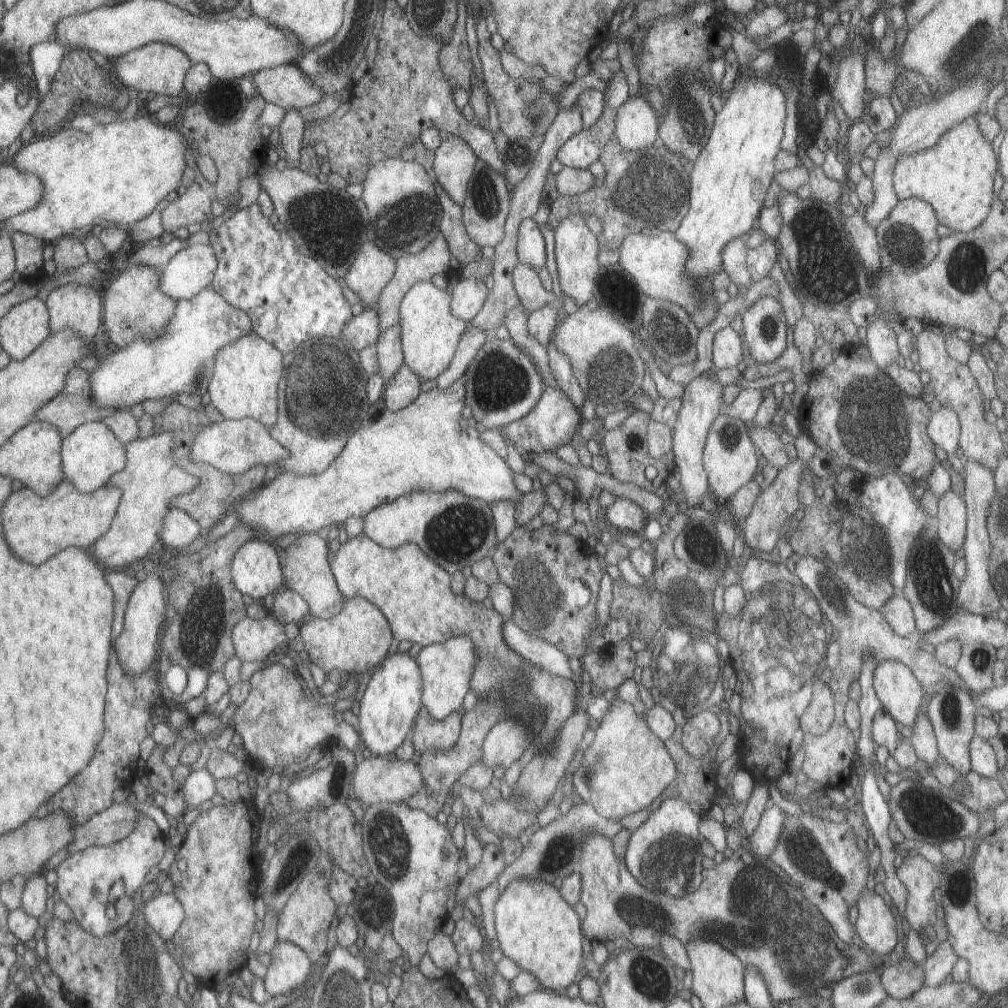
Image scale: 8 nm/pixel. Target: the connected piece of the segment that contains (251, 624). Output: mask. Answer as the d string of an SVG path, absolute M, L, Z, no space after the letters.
M269 614L263 620L255 620L249 616L235 628L237 658L241 662L265 660L277 648L293 646L295 630L299 630L299 624L283 624L273 614Z

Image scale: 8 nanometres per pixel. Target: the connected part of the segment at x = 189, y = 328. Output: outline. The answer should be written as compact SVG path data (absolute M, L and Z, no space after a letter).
M213 286L203 290L191 300L179 300L179 310L171 332L167 332L165 342L159 340L153 344L135 342L129 350L103 356L101 368L95 372L95 396L103 406L113 408L131 408L137 402L161 400L175 394L195 394L203 396L209 392L215 360L219 348L229 342L243 338L255 330L251 314L229 304L229 300L219 294Z

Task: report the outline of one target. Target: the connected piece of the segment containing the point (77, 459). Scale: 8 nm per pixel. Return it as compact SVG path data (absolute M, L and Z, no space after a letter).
M87 422L75 434L71 434L65 442L65 470L67 480L73 480L83 492L93 494L95 490L101 490L103 486L109 486L115 474L127 470L131 458L129 458L129 446L119 438L119 434L107 424L107 422Z

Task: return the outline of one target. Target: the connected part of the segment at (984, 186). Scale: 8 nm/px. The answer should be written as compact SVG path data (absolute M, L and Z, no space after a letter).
M973 114L945 130L943 136L937 138L935 146L897 158L893 168L893 186L899 200L921 198L929 202L937 212L939 224L953 232L971 232L989 216L991 204L995 202L997 194L993 182L997 176L997 164L991 140L983 136L977 116Z

